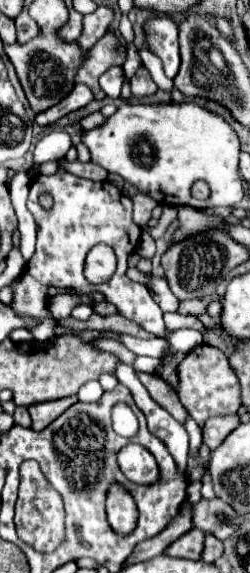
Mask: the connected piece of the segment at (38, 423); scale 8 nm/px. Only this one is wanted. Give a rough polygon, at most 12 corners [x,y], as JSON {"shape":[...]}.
{"shape":[[76,396],[32,404],[32,430],[40,432],[76,404]]}

